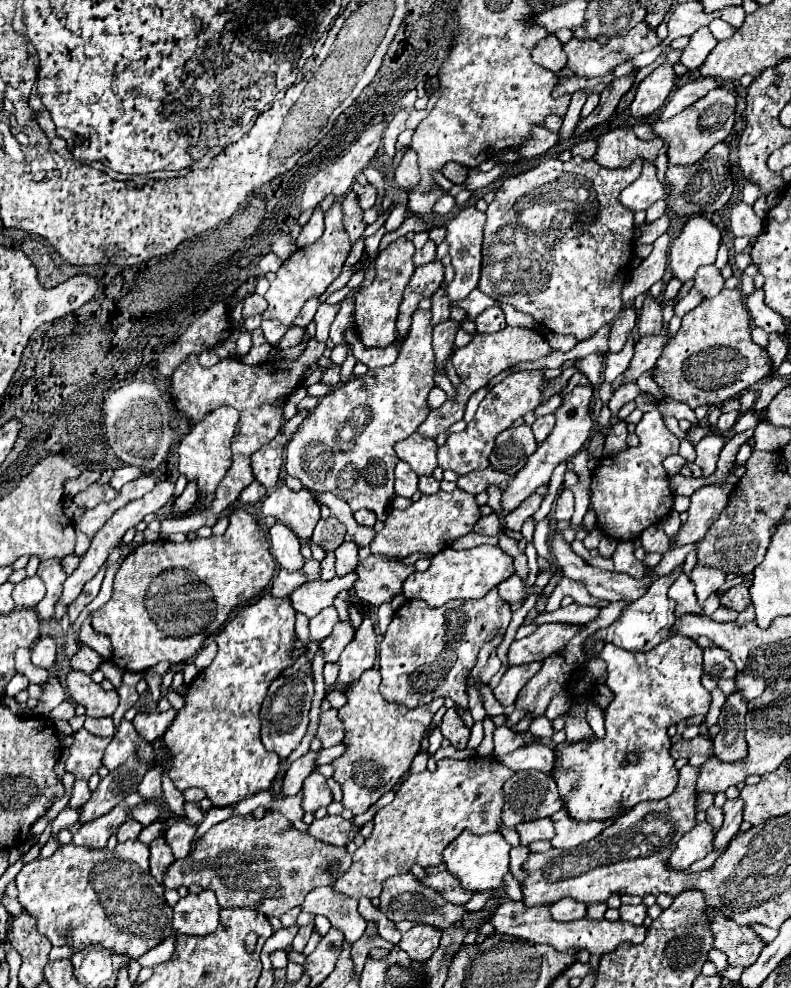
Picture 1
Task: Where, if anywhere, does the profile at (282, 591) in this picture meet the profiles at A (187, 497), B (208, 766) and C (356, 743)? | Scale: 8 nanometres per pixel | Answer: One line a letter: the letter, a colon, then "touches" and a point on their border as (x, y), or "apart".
A: apart
B: touches (276, 597)
C: apart

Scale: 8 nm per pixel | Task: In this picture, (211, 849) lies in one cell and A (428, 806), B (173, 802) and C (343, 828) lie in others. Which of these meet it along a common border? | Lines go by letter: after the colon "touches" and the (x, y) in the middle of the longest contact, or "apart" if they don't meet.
A: touches (345, 872)
B: apart
C: touches (324, 841)

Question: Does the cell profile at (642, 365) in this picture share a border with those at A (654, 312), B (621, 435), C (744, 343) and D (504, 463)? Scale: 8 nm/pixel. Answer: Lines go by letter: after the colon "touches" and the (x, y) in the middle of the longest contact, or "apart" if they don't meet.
A: touches (653, 332)
B: apart
C: touches (661, 353)
D: apart

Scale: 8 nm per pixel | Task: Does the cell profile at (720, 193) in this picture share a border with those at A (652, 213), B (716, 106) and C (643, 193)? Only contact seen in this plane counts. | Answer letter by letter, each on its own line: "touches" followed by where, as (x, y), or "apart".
A: touches (666, 204)
B: touches (699, 160)
C: touches (666, 190)

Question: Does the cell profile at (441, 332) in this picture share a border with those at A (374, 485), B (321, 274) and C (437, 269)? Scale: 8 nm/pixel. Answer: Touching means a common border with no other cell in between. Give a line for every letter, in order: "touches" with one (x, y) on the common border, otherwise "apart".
A: touches (432, 347)
B: apart
C: apart

